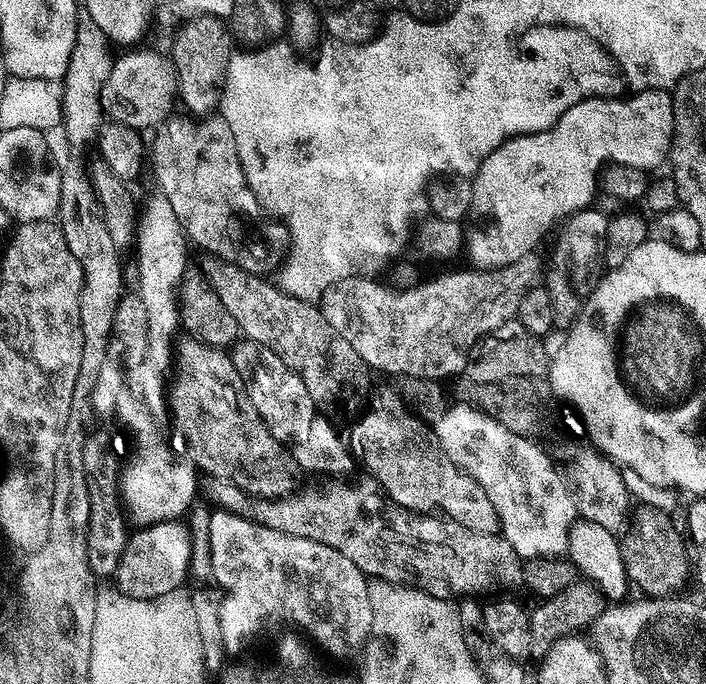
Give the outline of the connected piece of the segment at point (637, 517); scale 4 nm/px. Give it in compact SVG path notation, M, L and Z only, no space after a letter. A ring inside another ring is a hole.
M648 504L631 513L630 523L622 536L622 549L625 564L625 573L628 576L628 583L633 589L641 588L643 595L648 598L667 598L679 593L679 588L687 582L688 562L684 558L684 544L672 525L672 520L660 508Z

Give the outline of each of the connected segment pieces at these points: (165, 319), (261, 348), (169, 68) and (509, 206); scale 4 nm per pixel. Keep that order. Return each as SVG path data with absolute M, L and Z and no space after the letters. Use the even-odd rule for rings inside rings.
M155 194L142 204L142 215L138 220L138 244L140 258L136 264L136 274L140 278L138 295L146 308L147 350L141 361L135 361L125 373L122 394L130 394L142 400L151 411L154 424L165 425L168 416L166 389L168 377L174 364L174 345L182 324L179 305L180 283L184 280L184 244L186 233L180 227L170 202L162 194Z
M237 343L234 359L242 382L246 386L246 394L250 402L254 402L254 410L258 410L262 422L272 431L272 437L281 442L292 439L295 441L303 437L304 432L310 430L313 417L318 414L317 409L312 409L314 401L306 390L304 379L279 354L272 351L271 347L262 344Z
M130 50L126 56L120 60L117 59L112 66L112 73L107 83L104 84L104 95L102 97L103 107L112 115L112 118L118 117L119 123L130 126L137 130L145 130L144 128L152 128L163 125L166 117L173 111L172 103L175 105L178 100L178 85L176 83L176 65L167 55L164 56L160 52L134 52L138 50ZM120 104L126 111L121 116L116 116L120 112Z
M646 88L642 92L631 93L627 98L583 100L570 106L570 110L566 110L566 114L562 114L562 118L548 131L505 140L474 173L470 213L472 229L469 227L466 232L466 256L476 263L473 265L477 269L483 270L510 266L510 262L518 262L518 258L533 255L536 247L543 242L544 235L559 220L560 223L567 221L575 212L593 203L605 166L627 166L632 169L652 168L663 160L665 163L672 150L673 130L672 92L663 88Z

